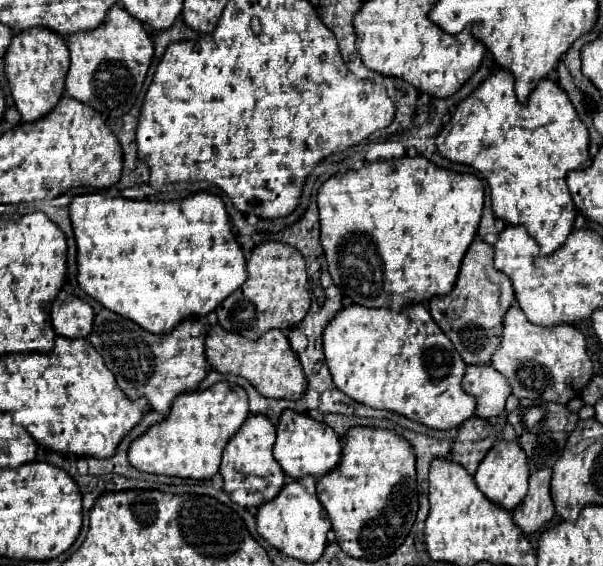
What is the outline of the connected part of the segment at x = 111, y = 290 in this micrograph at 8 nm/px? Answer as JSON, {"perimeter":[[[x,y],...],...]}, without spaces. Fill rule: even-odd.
{"perimeter":[[[85,192],[85,194],[73,196],[73,200],[69,204],[69,216],[71,216],[75,240],[77,240],[77,268],[79,268],[77,282],[79,282],[79,286],[91,298],[99,300],[105,308],[109,308],[111,312],[117,312],[117,314],[133,320],[135,324],[141,324],[145,330],[149,330],[153,334],[161,334],[161,332],[167,332],[169,328],[175,328],[181,320],[185,320],[185,316],[205,316],[205,314],[209,314],[211,310],[217,308],[217,304],[221,300],[225,300],[231,292],[235,292],[247,280],[243,250],[241,250],[239,242],[235,240],[233,230],[229,228],[229,216],[227,216],[225,204],[217,194],[197,192],[197,194],[191,194],[191,196],[181,198],[181,200],[159,202],[159,200],[149,200],[149,198],[145,198],[145,200],[129,200],[129,198],[121,198],[121,196],[109,198],[101,192]]]}

